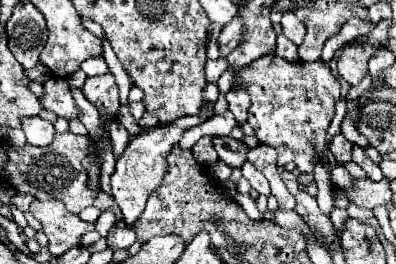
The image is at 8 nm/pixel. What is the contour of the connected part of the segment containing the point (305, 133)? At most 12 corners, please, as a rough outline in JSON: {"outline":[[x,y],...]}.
{"outline":[[266,54],[234,76],[246,122],[312,172],[340,86],[324,60]]}

